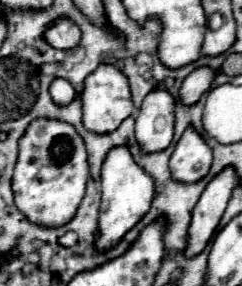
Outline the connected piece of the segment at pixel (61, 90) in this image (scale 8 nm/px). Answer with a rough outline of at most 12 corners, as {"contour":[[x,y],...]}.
{"contour":[[56,77],[50,83],[54,103],[66,105],[74,99],[72,85]]}

